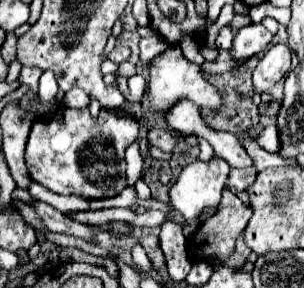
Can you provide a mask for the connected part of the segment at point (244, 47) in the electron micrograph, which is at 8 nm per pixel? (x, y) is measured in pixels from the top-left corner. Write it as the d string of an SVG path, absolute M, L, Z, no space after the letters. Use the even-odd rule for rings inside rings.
M250 24L250 26L240 28L238 34L234 36L232 52L234 52L236 60L246 60L246 58L262 52L270 40L272 40L272 34L262 24Z

